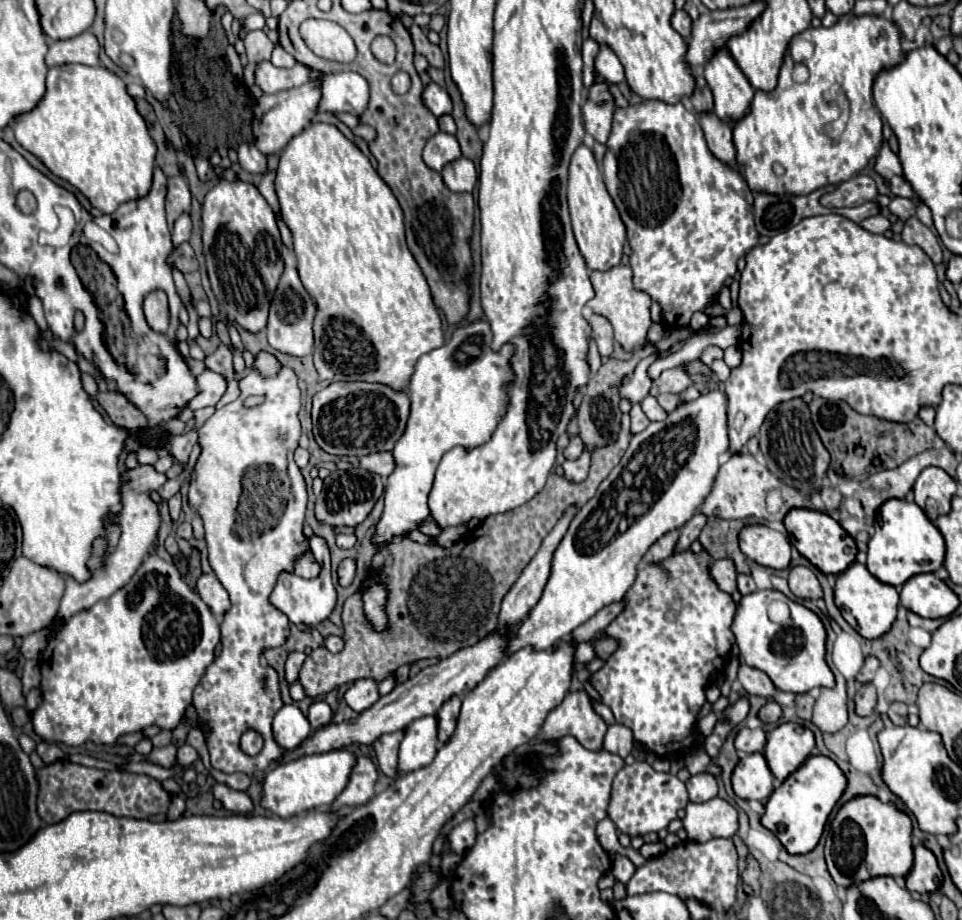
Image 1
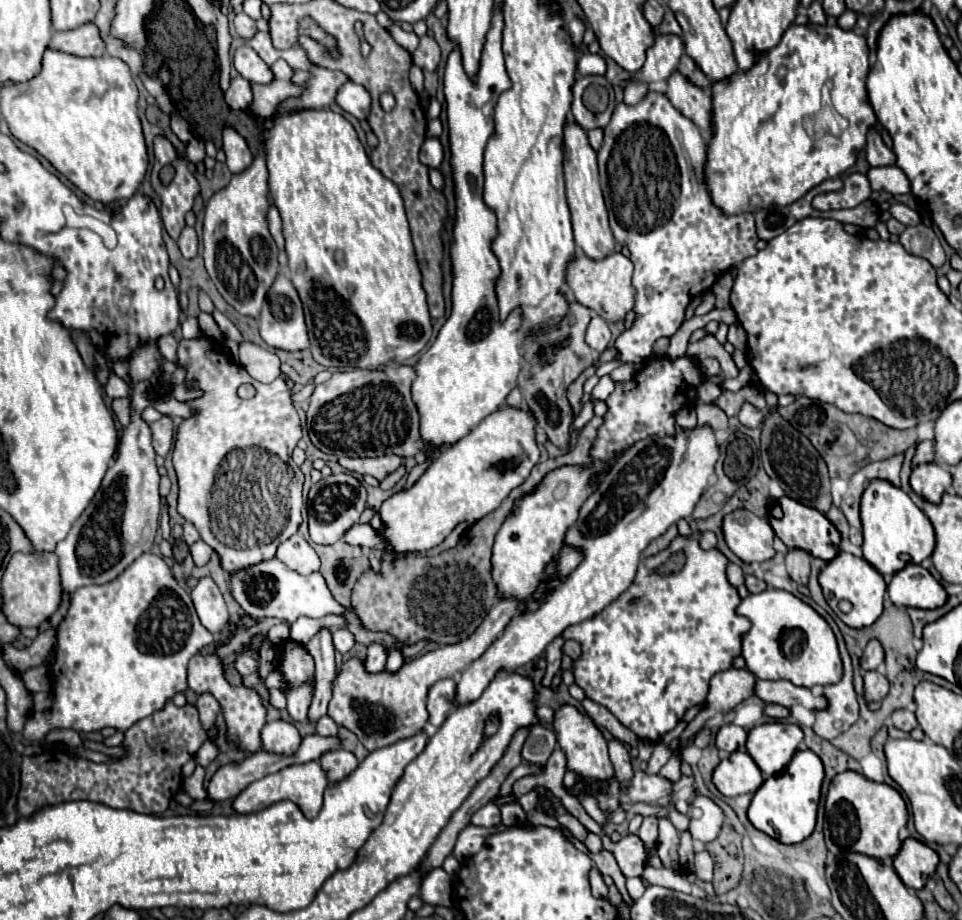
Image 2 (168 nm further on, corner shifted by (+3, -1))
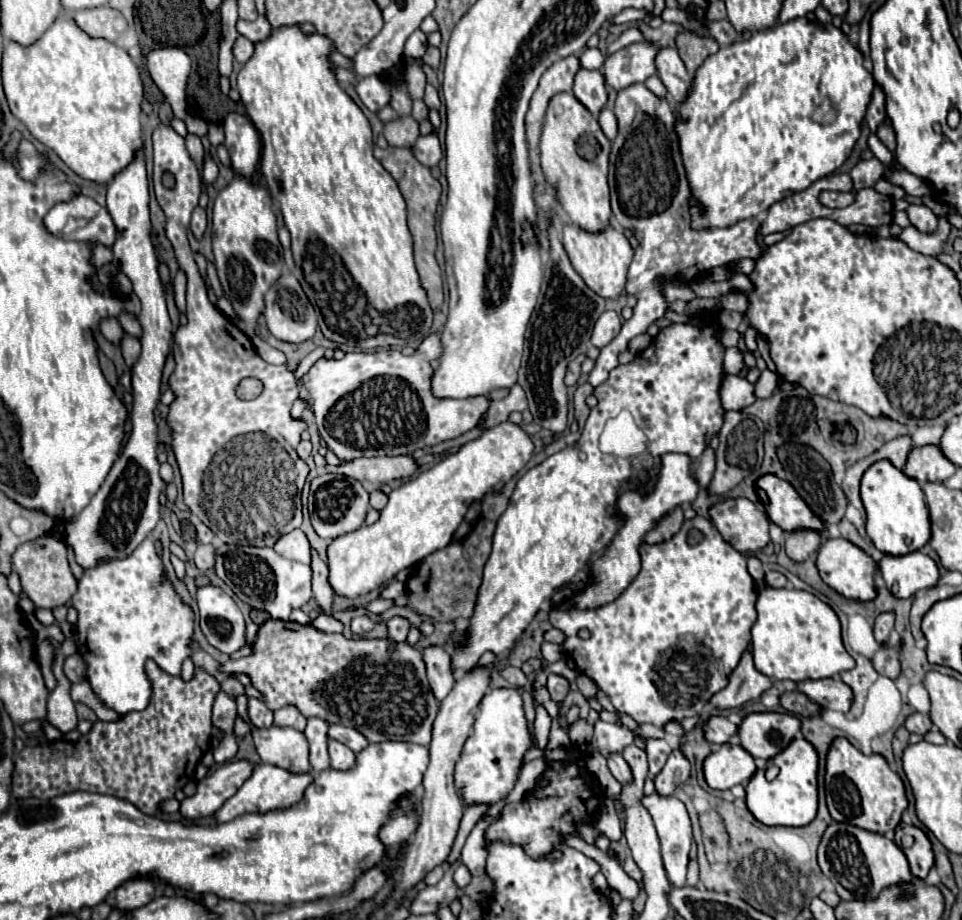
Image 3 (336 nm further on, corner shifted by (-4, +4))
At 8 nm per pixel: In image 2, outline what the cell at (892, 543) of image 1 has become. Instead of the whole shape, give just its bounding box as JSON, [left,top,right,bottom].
[860,480,936,576]

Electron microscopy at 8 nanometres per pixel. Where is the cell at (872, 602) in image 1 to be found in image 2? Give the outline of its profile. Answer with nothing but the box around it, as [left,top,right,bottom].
[818,552,886,628]

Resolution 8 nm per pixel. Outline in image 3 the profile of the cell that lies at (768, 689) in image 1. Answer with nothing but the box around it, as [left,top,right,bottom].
[795,679,851,713]

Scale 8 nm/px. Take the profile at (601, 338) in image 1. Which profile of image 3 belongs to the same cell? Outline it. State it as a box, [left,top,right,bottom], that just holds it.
[591,311,621,349]

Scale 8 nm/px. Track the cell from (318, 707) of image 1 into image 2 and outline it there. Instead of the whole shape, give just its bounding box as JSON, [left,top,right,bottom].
[316,716,340,736]

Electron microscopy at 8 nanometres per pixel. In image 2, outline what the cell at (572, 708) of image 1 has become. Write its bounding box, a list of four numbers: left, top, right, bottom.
[554,704,614,780]

